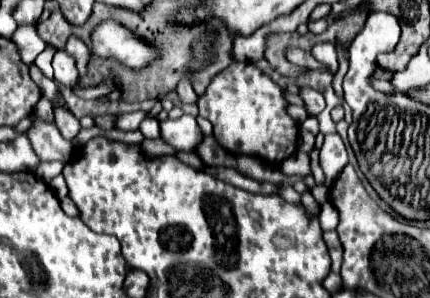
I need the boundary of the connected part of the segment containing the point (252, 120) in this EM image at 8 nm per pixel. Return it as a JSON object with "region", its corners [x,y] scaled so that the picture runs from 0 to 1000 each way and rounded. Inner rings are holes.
{"region":[[[542,208],[509,242],[477,315],[463,329],[463,389],[495,416],[509,483],[547,517],[584,517],[626,550],[653,550],[663,530],[691,510],[695,416],[667,383],[663,295],[612,248],[593,215]]]}

